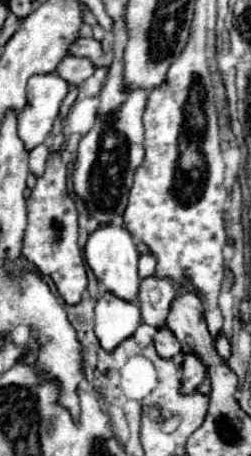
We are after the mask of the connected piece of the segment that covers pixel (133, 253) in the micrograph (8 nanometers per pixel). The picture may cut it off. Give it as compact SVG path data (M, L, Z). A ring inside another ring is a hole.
M101 226L97 228L85 246L85 260L89 264L89 268L93 270L95 278L117 298L125 300L125 302L135 302L137 300L137 292L139 292L139 276L137 276L137 260L139 260L139 252L137 246L131 238L131 234L127 230L123 230L121 226Z

